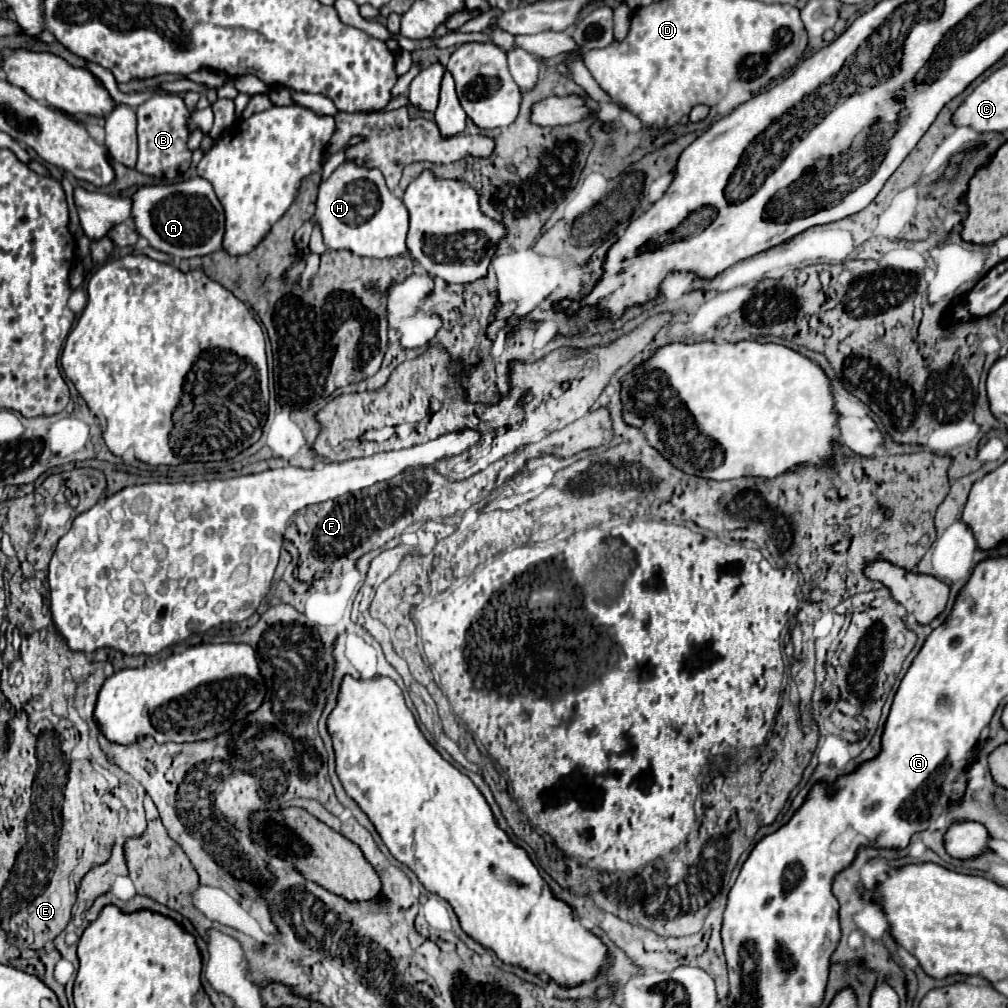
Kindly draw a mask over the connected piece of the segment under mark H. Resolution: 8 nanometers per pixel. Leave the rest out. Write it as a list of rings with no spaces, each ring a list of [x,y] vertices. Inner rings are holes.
[[[342,162],[334,174],[320,184],[314,218],[322,226],[324,244],[332,250],[350,250],[368,258],[394,258],[408,256],[406,232],[410,214],[398,194],[386,188],[384,176],[378,170],[360,168],[352,162]]]

